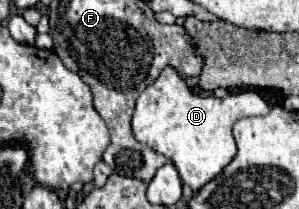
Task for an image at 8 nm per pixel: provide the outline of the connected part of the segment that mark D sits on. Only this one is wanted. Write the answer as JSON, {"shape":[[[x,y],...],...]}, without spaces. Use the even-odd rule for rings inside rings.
{"shape":[[[165,66],[161,76],[137,98],[131,126],[133,136],[141,144],[169,158],[175,164],[179,178],[189,184],[191,190],[199,190],[237,154],[231,126],[239,118],[261,116],[267,112],[269,104],[253,89],[231,94],[225,100],[219,100],[217,96],[201,96],[187,86],[187,80],[181,78],[173,66]]]}

